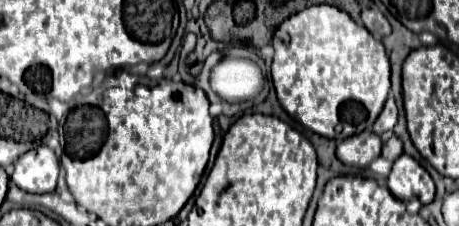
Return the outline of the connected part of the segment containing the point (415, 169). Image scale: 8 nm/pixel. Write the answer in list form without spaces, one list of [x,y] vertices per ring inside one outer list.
[[[403,153],[393,163],[393,169],[389,173],[389,191],[405,203],[419,199],[423,205],[427,205],[435,197],[435,183],[413,157]]]

